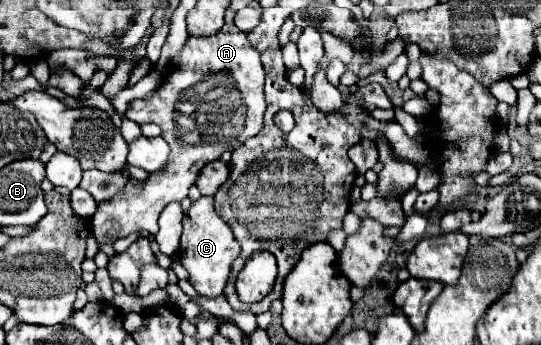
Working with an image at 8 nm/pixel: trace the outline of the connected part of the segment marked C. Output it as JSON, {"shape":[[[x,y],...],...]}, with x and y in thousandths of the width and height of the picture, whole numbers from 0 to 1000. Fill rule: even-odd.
{"shape":[[[368,571],[353,606],[342,617],[338,635],[338,681],[331,710],[331,751],[349,786],[349,820],[364,838],[375,861],[401,861],[416,838],[416,814],[423,803],[423,780],[431,751],[438,751],[445,733],[445,710],[434,693],[427,658],[397,617],[394,606],[394,571]]]}

